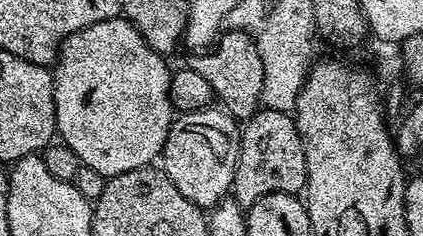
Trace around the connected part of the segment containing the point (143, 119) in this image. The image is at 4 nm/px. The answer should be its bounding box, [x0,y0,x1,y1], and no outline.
[53,16,173,179]

